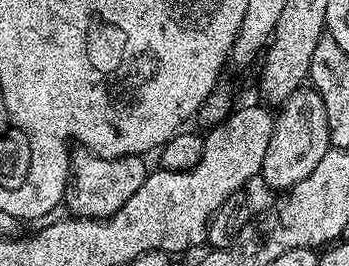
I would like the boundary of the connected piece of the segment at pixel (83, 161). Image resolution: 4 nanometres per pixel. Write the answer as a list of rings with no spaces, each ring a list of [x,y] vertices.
[[[80,149],[71,156],[70,178],[66,192],[66,207],[77,219],[108,219],[138,189],[142,189],[145,179],[150,174],[150,167],[144,164],[145,160],[139,155],[123,155],[107,159],[101,155],[94,155],[87,150]]]

